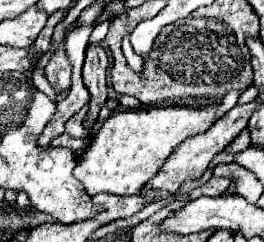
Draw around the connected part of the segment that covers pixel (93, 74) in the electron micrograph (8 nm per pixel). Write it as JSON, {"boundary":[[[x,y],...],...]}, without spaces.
{"boundary":[[[90,43],[86,49],[86,59],[84,59],[84,85],[90,91],[90,109],[86,117],[86,127],[92,129],[92,123],[98,117],[100,107],[108,99],[108,87],[106,87],[106,75],[108,75],[108,55],[106,49],[100,43]]]}

